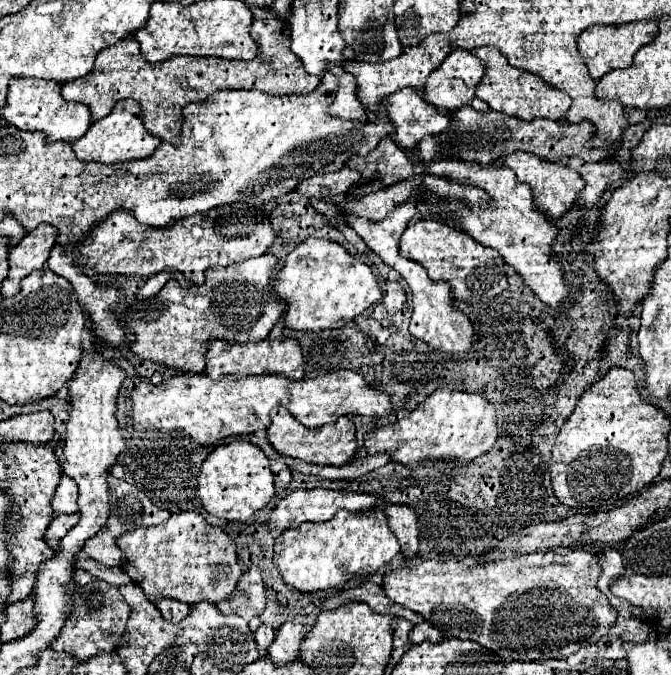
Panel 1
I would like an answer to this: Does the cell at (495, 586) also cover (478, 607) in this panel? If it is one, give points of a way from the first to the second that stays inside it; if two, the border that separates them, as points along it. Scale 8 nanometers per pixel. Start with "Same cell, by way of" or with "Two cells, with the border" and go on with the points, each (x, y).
Same cell, by way of (488, 597)

